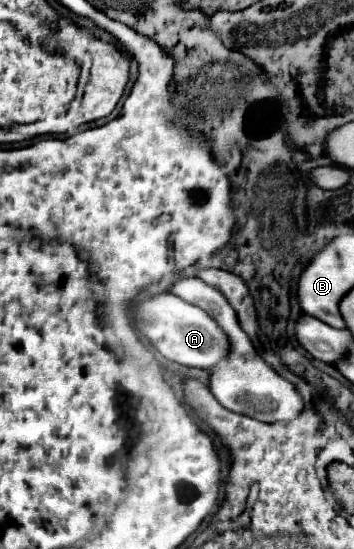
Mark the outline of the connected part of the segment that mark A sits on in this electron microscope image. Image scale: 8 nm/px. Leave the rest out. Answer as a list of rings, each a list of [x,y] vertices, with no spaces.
[[[163,292],[145,298],[135,310],[135,324],[141,334],[149,338],[149,342],[167,358],[183,366],[209,370],[229,354],[229,342],[217,322],[201,308],[187,304],[185,300]]]

